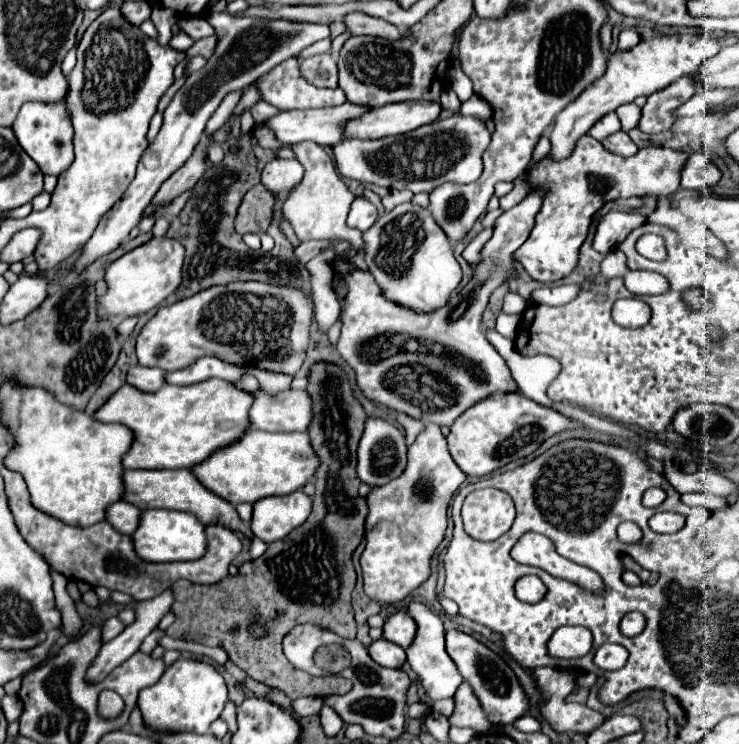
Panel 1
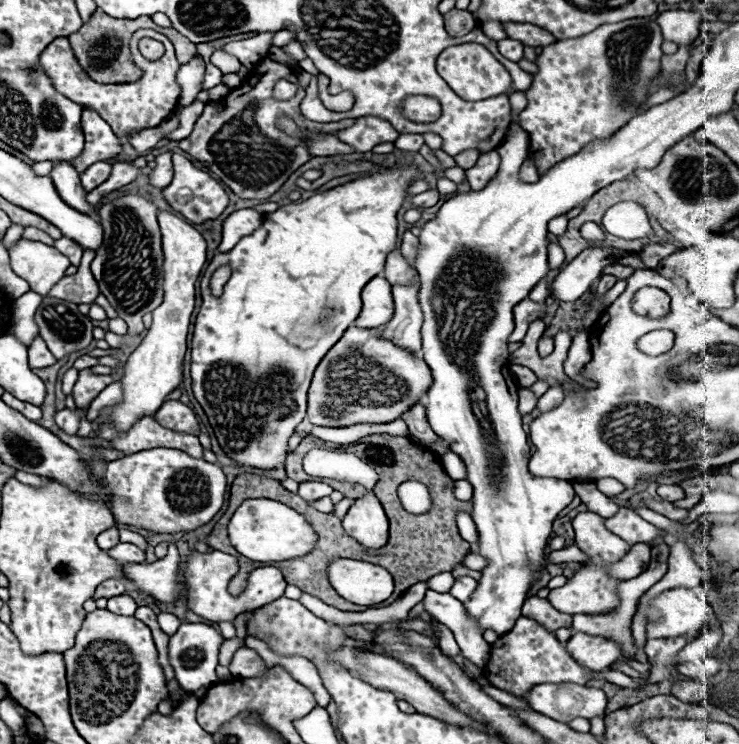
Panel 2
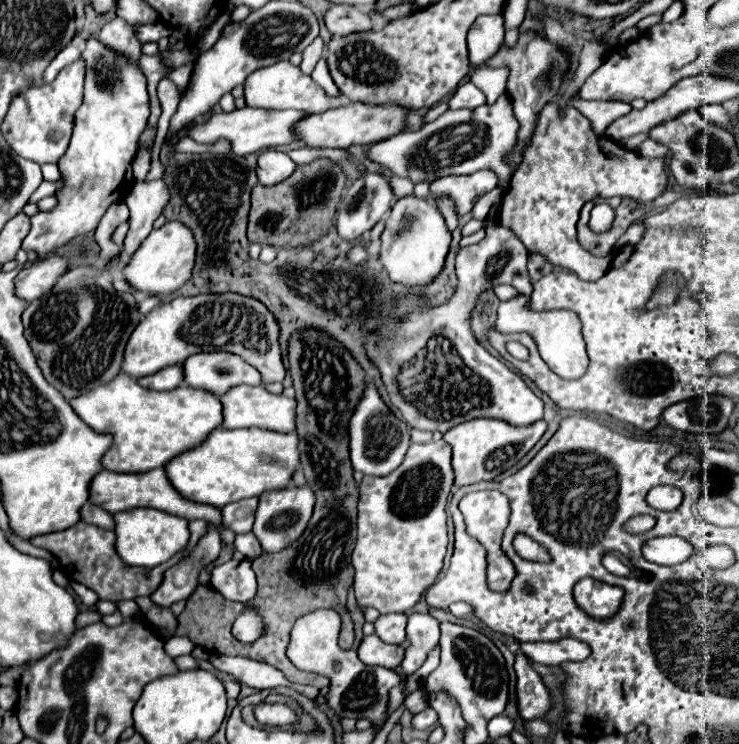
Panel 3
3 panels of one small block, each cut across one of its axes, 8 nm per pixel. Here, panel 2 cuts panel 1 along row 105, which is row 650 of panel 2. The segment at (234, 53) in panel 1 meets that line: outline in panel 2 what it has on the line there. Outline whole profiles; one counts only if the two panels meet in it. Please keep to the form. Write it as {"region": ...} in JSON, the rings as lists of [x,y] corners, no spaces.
{"region":[[[184,622],[178,632],[174,636],[170,636],[170,664],[174,666],[176,672],[176,680],[182,686],[182,690],[186,692],[194,692],[202,686],[212,686],[216,684],[216,674],[214,668],[218,666],[218,652],[220,652],[220,644],[224,642],[224,636],[210,624],[190,624]]]}

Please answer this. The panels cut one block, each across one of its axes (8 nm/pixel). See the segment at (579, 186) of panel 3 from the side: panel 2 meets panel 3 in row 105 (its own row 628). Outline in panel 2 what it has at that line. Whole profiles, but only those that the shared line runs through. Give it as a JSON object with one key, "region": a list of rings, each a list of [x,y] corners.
{"region":[[[532,596],[522,606],[522,616],[532,618],[540,622],[546,630],[558,630],[558,628],[570,628],[572,630],[572,616],[558,612],[548,600]]]}

